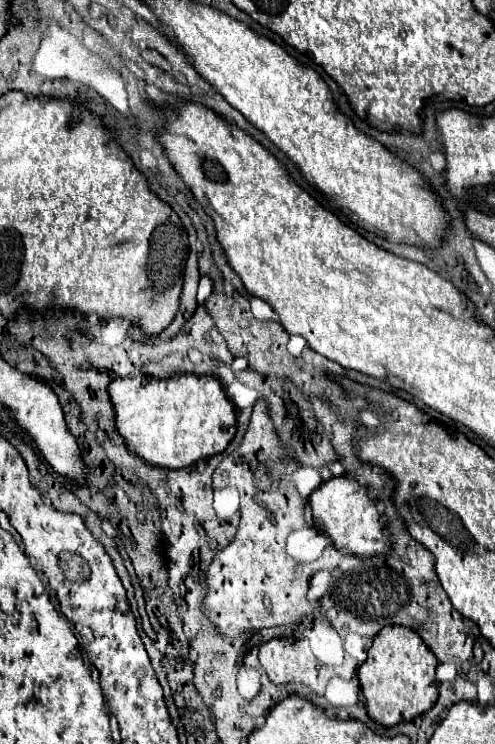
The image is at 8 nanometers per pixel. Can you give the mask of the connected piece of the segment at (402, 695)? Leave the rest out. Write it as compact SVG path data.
M404 626L382 628L368 648L368 660L358 668L368 716L376 724L390 728L402 722L412 722L416 716L428 712L438 698L438 686L434 680L436 666L436 656L426 648L416 632Z

